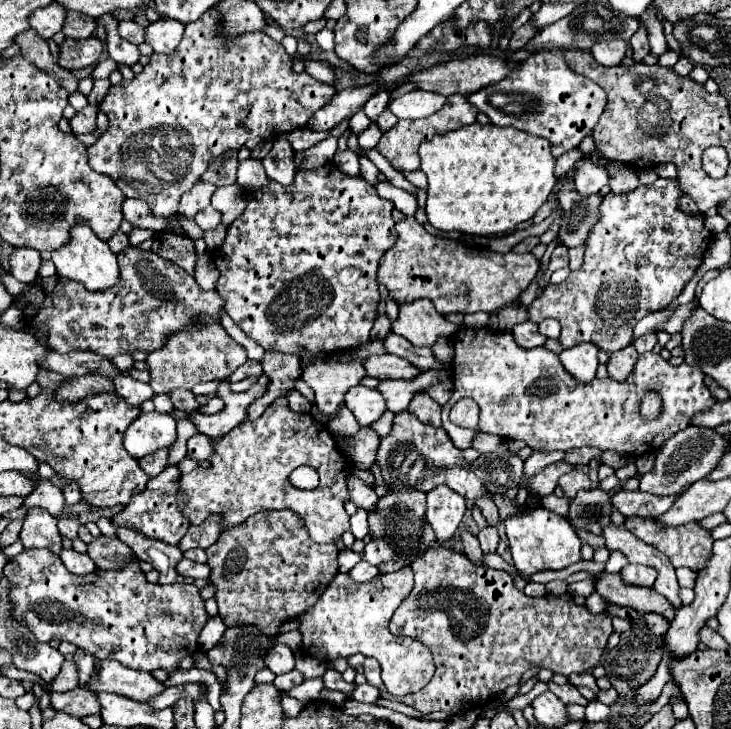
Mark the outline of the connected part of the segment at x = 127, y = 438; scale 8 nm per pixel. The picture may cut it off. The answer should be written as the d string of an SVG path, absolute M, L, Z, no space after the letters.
M140 414L124 432L124 448L142 458L160 448L170 448L176 442L176 420L168 414Z

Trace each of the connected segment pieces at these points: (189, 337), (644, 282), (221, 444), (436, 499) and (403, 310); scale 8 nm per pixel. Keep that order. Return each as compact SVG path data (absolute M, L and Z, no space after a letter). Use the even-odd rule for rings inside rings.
M210 324L204 328L188 326L184 332L172 334L164 348L148 354L148 372L152 376L150 386L156 394L170 394L176 388L190 390L198 382L228 378L244 362L246 350L236 344L220 324Z
M658 178L654 184L638 186L624 194L606 194L600 204L600 220L592 226L588 240L584 242L584 264L580 270L560 284L550 284L530 306L530 320L540 324L546 318L556 318L562 326L560 344L572 348L580 342L592 342L606 354L622 350L632 340L632 328L646 314L666 308L690 282L696 268L702 264L702 256L710 244L710 232L704 226L702 216L688 216L678 210L678 198L682 190L676 180Z
M286 398L276 400L272 406L266 408L266 412L254 420L254 422L242 422L240 426L236 426L234 430L230 430L226 436L222 438L212 438L212 446L214 446L214 454L208 458L210 468L196 468L190 474L182 474L178 480L178 504L180 504L180 512L184 514L184 518L190 524L202 524L208 516L212 514L220 514L222 522L220 522L220 530L228 530L234 528L238 524L242 524L248 516L262 512L262 510L292 510L296 514L302 516L302 520L306 522L312 540L316 542L336 542L346 530L350 530L350 516L346 516L344 504L350 500L348 494L348 478L356 476L360 478L366 486L376 488L376 478L372 472L368 470L358 470L356 466L352 466L352 462L336 450L336 442L334 438L328 434L328 430L324 428L324 438L322 438L322 430L318 430L314 418L310 414L298 414L292 412L288 406ZM298 466L312 466L318 474L320 474L320 484L314 490L298 490L288 482L288 474L298 468Z
M444 484L436 486L426 494L426 520L434 526L440 544L452 538L464 512L466 512L464 498Z
M428 298L402 304L396 322L392 322L392 332L406 338L414 346L432 346L440 336L454 336L456 330L458 326L436 312Z

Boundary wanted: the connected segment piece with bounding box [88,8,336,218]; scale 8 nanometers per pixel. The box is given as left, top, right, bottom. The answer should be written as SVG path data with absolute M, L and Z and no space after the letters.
M212 8L204 12L200 20L186 24L184 38L176 52L152 54L140 74L132 80L122 80L118 86L110 86L100 102L100 110L108 116L108 130L88 146L90 168L116 180L124 196L140 194L154 210L154 216L160 218L170 218L178 212L182 194L202 178L210 162L222 152L238 150L246 140L256 136L268 140L304 126L336 92L306 72L296 74L292 70L292 58L282 44L264 32L250 32L248 36L240 36L236 44L222 44L224 40L212 36L216 20L220 20L220 14Z

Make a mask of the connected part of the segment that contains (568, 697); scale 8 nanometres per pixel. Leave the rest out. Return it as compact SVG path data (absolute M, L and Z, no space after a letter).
M550 681L549 690L564 702L564 704L572 703L582 706L586 706L588 704L588 701L581 696L577 688L571 684L557 685Z

